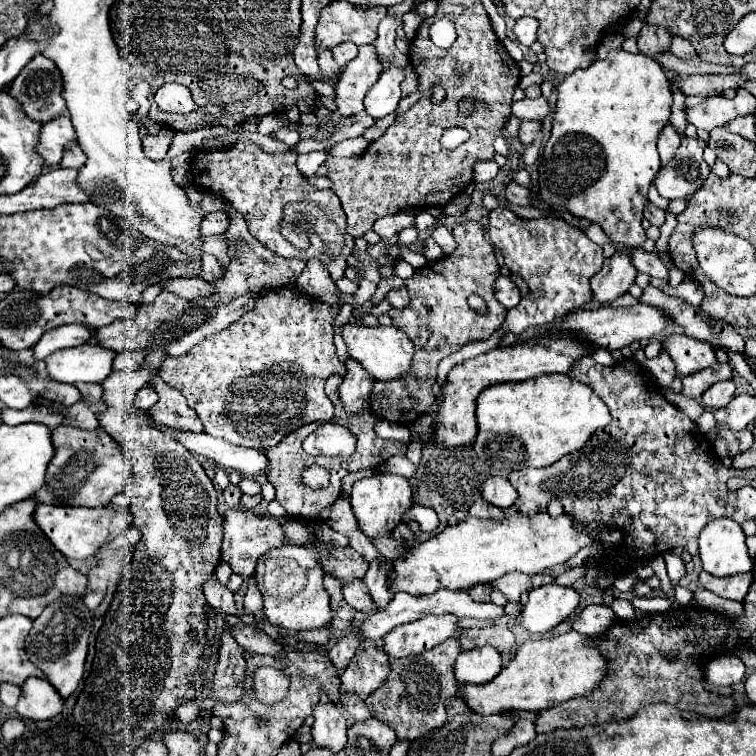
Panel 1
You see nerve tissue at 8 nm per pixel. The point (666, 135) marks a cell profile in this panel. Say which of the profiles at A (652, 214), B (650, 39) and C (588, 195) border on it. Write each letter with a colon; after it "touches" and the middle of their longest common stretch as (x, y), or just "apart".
A: apart
B: apart
C: touches (657, 141)

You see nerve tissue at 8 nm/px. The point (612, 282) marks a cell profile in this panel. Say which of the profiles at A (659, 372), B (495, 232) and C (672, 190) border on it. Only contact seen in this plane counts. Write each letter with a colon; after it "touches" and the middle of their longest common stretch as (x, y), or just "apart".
A: apart
B: touches (589, 283)
C: apart

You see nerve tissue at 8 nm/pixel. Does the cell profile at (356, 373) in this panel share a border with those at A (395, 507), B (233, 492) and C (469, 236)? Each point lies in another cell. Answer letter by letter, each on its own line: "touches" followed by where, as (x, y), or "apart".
A: apart
B: apart
C: touches (370, 392)

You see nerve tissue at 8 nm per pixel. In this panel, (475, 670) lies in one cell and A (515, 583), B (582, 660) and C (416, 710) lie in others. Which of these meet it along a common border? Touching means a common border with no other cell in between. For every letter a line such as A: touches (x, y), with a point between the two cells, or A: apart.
A: apart
B: touches (488, 680)
C: touches (452, 668)

